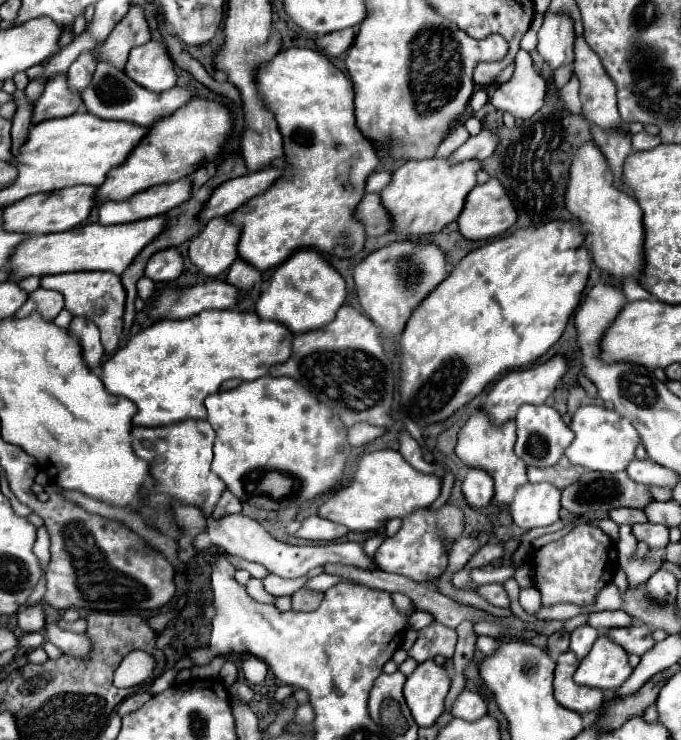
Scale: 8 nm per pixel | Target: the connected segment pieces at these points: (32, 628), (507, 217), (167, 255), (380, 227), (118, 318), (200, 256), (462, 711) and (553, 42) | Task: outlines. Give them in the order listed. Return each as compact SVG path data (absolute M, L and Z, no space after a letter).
M41 602L17 616L17 626L23 632L39 632L39 630L43 630L43 624L45 624L45 612L43 612Z
M489 178L467 194L457 224L467 240L489 240L507 232L515 220L517 212L511 198L505 194L505 188L499 180Z
M167 248L153 254L145 266L145 276L153 282L171 282L183 272L183 258L177 248Z
M365 194L355 208L355 218L363 222L367 236L381 236L391 230L391 216L381 206L379 194Z
M81 271L69 274L49 274L41 278L41 288L57 290L65 296L65 308L73 316L85 316L93 320L101 330L101 342L105 352L115 352L123 336L123 312L125 312L125 288L121 278L109 271Z
M217 218L217 220L209 220L209 224L205 226L203 232L199 232L189 246L189 258L191 262L207 276L207 278L217 278L219 274L223 274L235 260L237 260L237 242L239 242L239 232L241 228L227 222L225 218Z
M463 690L451 706L453 718L461 718L461 720L469 720L469 722L477 720L485 714L487 714L487 704L483 702L483 698L477 692L471 692L471 690Z
M547 12L543 24L537 32L537 38L539 38L537 52L551 66L551 70L557 70L557 68L573 62L575 30L573 30L573 22L567 14Z

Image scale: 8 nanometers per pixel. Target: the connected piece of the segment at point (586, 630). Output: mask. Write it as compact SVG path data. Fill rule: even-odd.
M579 626L571 632L571 646L569 648L577 654L579 660L583 660L583 656L589 654L589 650L591 650L593 642L599 638L599 634L601 632L591 626Z

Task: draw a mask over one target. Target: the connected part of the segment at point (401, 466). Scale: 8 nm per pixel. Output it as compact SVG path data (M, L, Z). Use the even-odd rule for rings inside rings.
M375 450L363 454L357 464L357 472L353 480L337 490L321 508L319 516L325 520L347 526L353 532L377 532L383 530L385 522L391 518L403 518L421 506L431 506L441 494L441 480L433 474L421 474L397 450Z

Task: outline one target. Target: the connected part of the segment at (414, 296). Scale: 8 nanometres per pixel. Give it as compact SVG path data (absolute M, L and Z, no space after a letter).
M409 240L395 242L371 252L353 270L359 302L367 316L381 328L385 340L397 338L403 332L413 308L441 280L445 280L445 276L445 254L441 252L441 248L435 244L413 244Z

